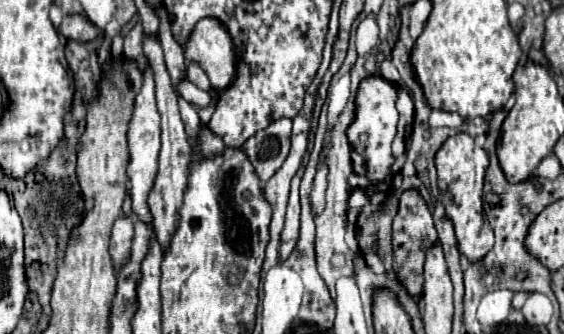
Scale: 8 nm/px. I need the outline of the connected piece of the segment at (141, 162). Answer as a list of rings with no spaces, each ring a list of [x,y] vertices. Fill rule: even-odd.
[[[150,67],[144,71],[144,85],[142,91],[136,97],[134,103],[134,115],[128,127],[128,147],[130,147],[130,167],[128,167],[128,177],[130,177],[130,193],[132,193],[132,203],[134,203],[134,213],[138,219],[144,223],[152,223],[150,211],[146,207],[146,195],[150,193],[150,183],[154,183],[154,175],[158,171],[158,151],[160,151],[160,115],[156,109],[156,97],[154,97],[154,77]]]

